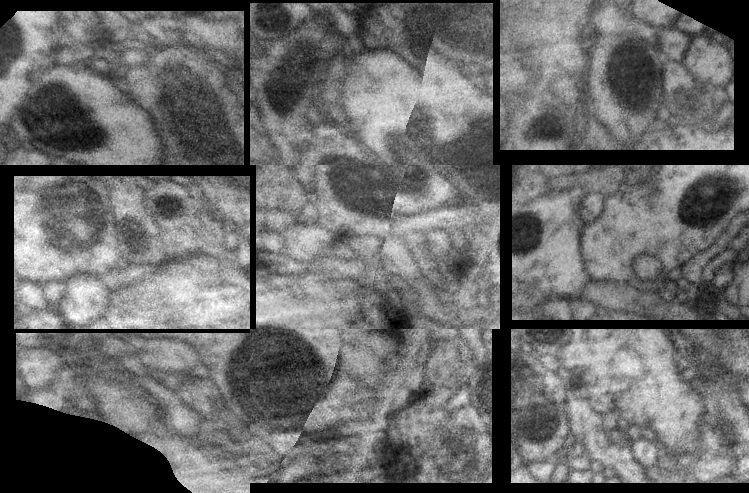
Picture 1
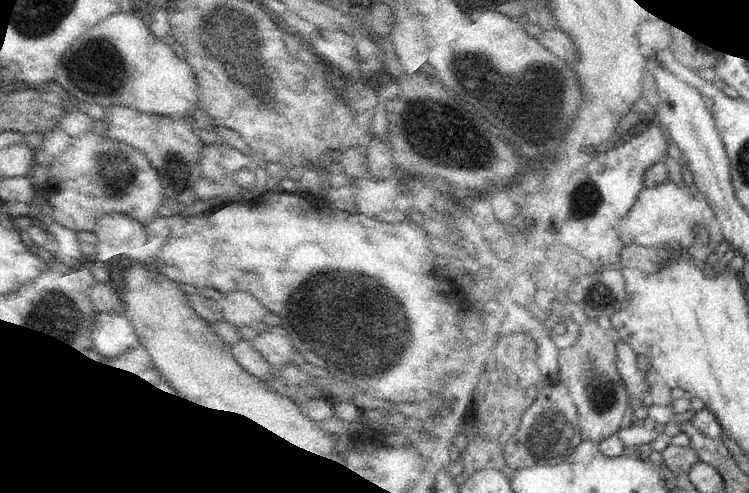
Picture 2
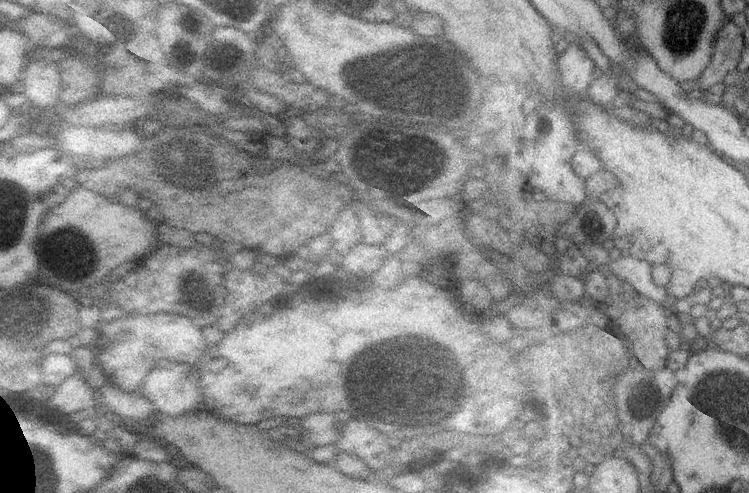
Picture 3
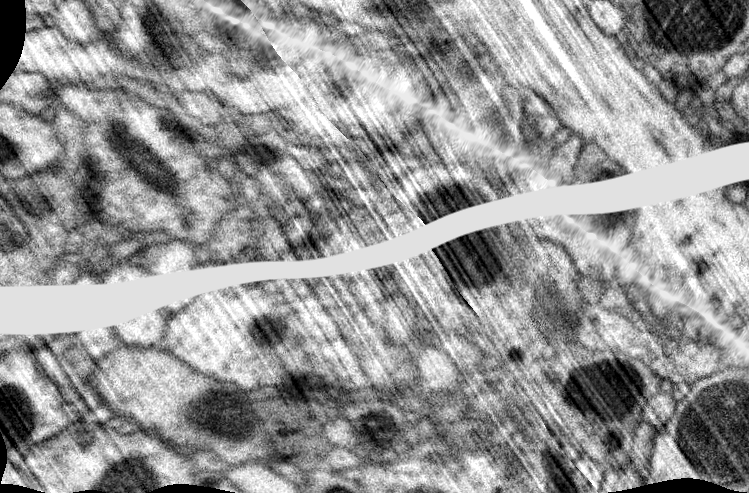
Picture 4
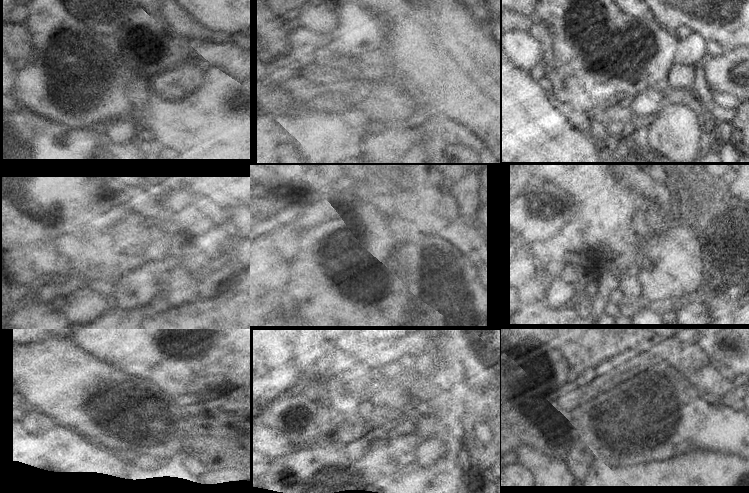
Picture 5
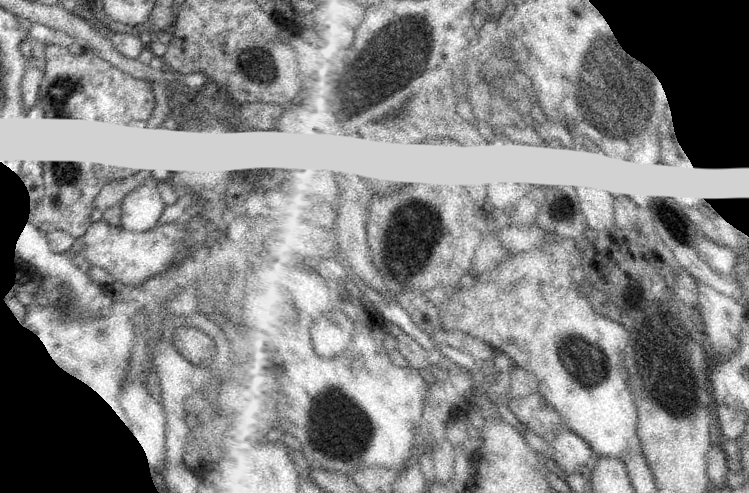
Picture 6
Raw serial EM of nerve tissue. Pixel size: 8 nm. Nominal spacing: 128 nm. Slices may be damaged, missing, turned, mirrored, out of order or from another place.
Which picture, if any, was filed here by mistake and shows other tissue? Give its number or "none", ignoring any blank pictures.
none

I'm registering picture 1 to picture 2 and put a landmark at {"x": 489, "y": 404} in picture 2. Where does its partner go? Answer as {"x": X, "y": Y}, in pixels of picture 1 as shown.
{"x": 405, "y": 427}

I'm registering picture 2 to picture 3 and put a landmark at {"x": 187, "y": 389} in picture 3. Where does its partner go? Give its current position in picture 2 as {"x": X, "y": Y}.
{"x": 124, "y": 235}

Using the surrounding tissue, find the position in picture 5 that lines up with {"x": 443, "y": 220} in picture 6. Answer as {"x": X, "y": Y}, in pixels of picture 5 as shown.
{"x": 341, "y": 307}

